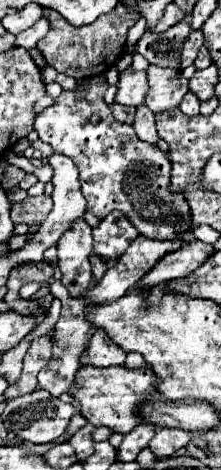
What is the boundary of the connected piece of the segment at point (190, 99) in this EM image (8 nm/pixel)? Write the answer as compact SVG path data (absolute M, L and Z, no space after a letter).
M186 92L184 100L180 102L180 110L186 116L194 116L194 114L198 114L198 108L200 108L200 100L194 96L194 92Z

